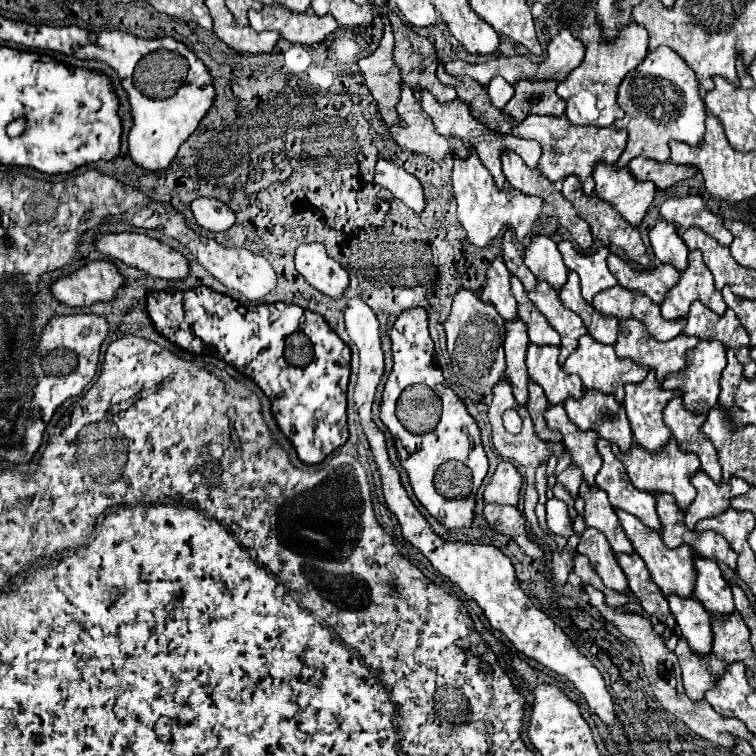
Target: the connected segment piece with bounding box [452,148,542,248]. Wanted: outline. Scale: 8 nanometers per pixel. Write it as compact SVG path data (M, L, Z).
M472 148L466 160L454 158L452 186L454 186L454 196L458 202L458 218L468 234L468 240L480 248L488 246L504 226L512 228L516 232L516 238L522 242L532 232L534 222L542 208L542 200L536 196L520 194L520 190L512 190L512 188L494 186L492 174L484 168L484 164L480 162L478 154Z

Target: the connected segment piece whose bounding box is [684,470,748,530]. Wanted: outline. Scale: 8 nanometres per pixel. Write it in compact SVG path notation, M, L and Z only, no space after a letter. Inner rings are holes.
M698 470L690 478L690 482L696 488L696 498L688 506L684 518L684 524L690 530L694 530L694 524L698 520L716 516L730 508L730 500L748 490L748 482L744 482L742 478L730 478L728 482L722 480L720 484L716 484L712 482L712 478L708 478L708 474L704 474L704 470Z

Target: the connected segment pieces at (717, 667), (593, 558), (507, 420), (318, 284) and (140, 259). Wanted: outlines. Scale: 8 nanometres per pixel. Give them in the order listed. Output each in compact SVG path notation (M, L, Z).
M684 638L678 640L674 654L680 660L686 696L690 700L702 700L704 692L714 688L714 678L724 672L726 664L720 662L720 658L716 658L714 652L710 652L708 656L696 654Z
M586 528L580 538L578 552L586 554L590 558L592 568L600 574L606 588L612 588L618 592L628 592L628 582L624 578L624 572L620 570L620 566L614 558L614 552L608 546L608 540L604 538L604 534L600 534L596 528Z
M506 410L506 412L502 414L502 418L504 418L504 428L506 428L510 434L518 434L518 432L520 432L522 420L520 420L518 414L514 414L514 410Z
M318 242L302 244L296 250L296 270L308 280L308 284L334 300L340 298L350 286L348 272L332 260L326 254L324 244Z
M122 232L122 234L104 234L96 238L96 250L100 250L102 254L116 258L128 266L140 268L150 276L156 278L166 278L166 280L184 280L190 274L190 264L188 260L176 252L174 248L170 248L168 244L158 242L156 238L150 238L146 234L130 234L130 232Z

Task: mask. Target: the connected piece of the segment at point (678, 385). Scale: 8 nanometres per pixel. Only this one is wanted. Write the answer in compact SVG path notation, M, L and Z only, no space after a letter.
M702 340L696 348L688 350L688 366L676 374L669 374L662 387L666 390L680 390L682 400L692 412L706 412L718 400L720 392L720 374L726 366L726 346L716 340Z

